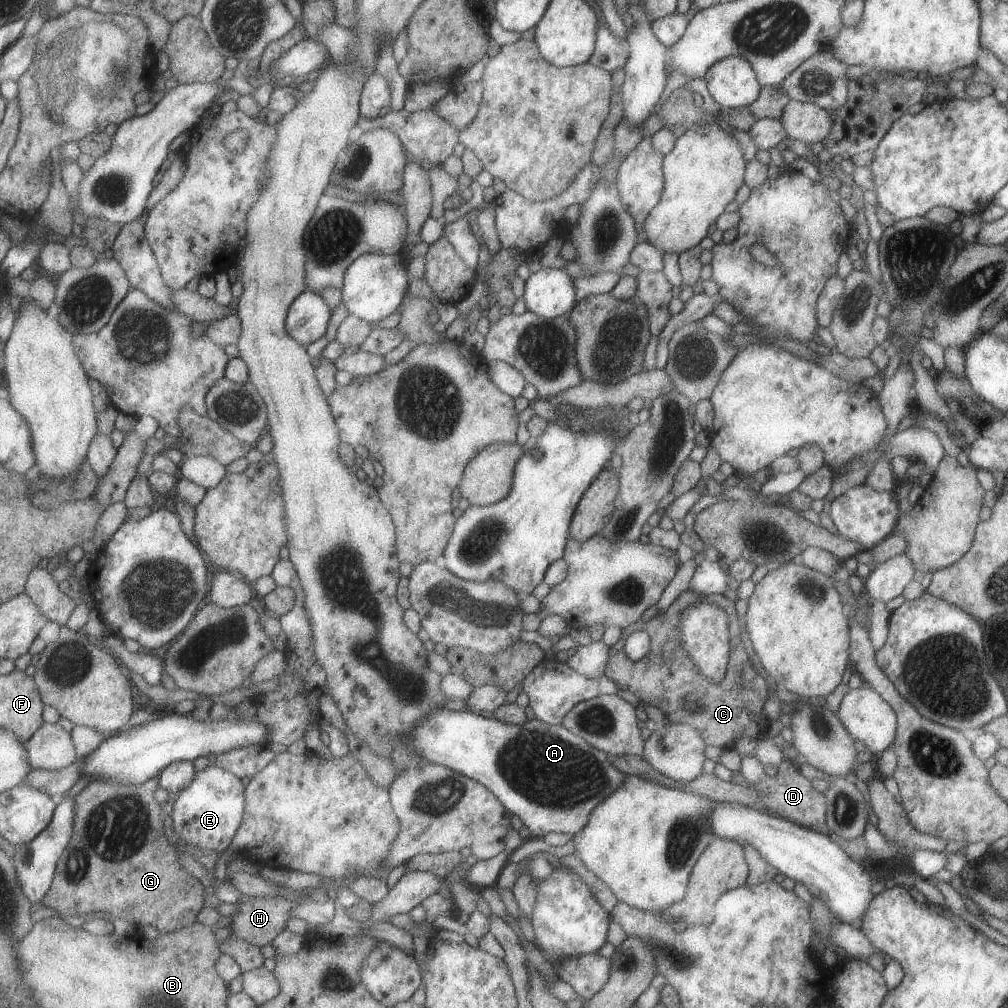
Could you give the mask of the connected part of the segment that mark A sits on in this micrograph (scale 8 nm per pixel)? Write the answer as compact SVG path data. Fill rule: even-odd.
M440 707L430 712L428 716L425 716L418 723L418 726L411 732L411 736L415 739L413 742L415 749L424 759L441 765L446 765L458 772L467 774L470 778L485 784L490 790L493 790L502 799L506 808L509 808L510 812L518 815L524 824L530 828L533 838L546 840L550 833L570 833L576 836L582 828L586 826L588 820L592 818L592 812L596 810L598 804L612 795L613 792L621 786L626 775L612 763L608 754L601 749L596 748L594 745L591 745L580 735L572 732L566 725L553 725L540 718L529 720L523 725L513 725L500 720L498 717L485 718L482 714L475 713L474 711L455 711Z

